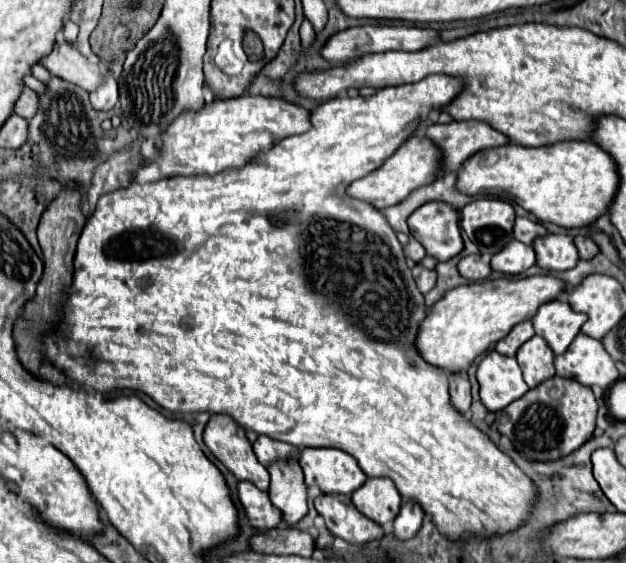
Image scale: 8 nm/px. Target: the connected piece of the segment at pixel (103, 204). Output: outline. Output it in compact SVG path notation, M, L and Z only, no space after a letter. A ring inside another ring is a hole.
M428 75L418 83L378 89L370 97L336 97L318 105L310 113L312 127L308 133L282 139L272 149L260 151L240 169L226 169L216 175L166 177L144 185L134 181L126 189L116 189L102 195L98 199L96 211L88 217L78 239L78 249L74 255L74 279L72 287L66 291L68 307L64 307L64 323L60 323L60 327L50 327L44 333L44 343L40 345L44 347L44 359L62 369L62 373L74 383L92 387L100 393L110 393L114 389L142 391L172 413L222 413L232 417L246 431L252 429L258 435L266 435L300 449L342 449L358 461L360 469L368 477L390 477L402 499L418 501L424 513L428 513L438 529L450 539L456 539L464 531L474 535L514 531L532 509L536 487L508 455L504 455L484 433L480 433L450 405L446 371L428 365L414 347L418 325L426 315L426 305L406 265L402 245L380 211L376 211L370 203L356 201L346 195L346 187L380 167L384 159L390 157L400 143L414 133L422 117L426 119L432 109L450 103L460 91L460 79L448 75Z

